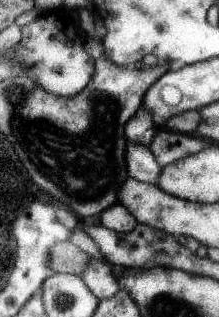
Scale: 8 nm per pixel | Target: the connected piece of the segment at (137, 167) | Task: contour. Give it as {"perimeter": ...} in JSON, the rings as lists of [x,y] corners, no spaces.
{"perimeter":[[[128,144],[128,164],[130,176],[141,182],[159,185],[162,166],[152,147],[145,144]]]}

